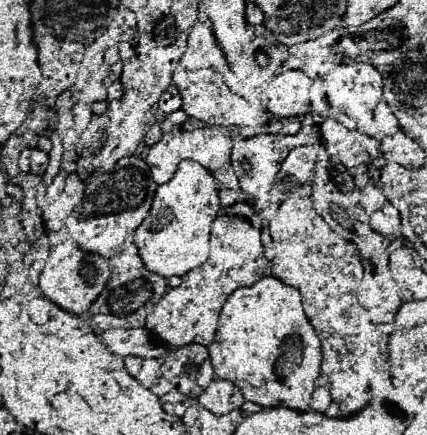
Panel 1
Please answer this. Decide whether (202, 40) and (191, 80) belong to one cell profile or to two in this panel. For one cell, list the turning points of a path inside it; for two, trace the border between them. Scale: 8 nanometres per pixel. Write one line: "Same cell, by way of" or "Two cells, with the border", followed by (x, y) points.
Two cells, with the border (181, 64), (188, 71), (197, 71), (200, 67), (213, 67), (223, 75), (225, 82), (228, 84)

